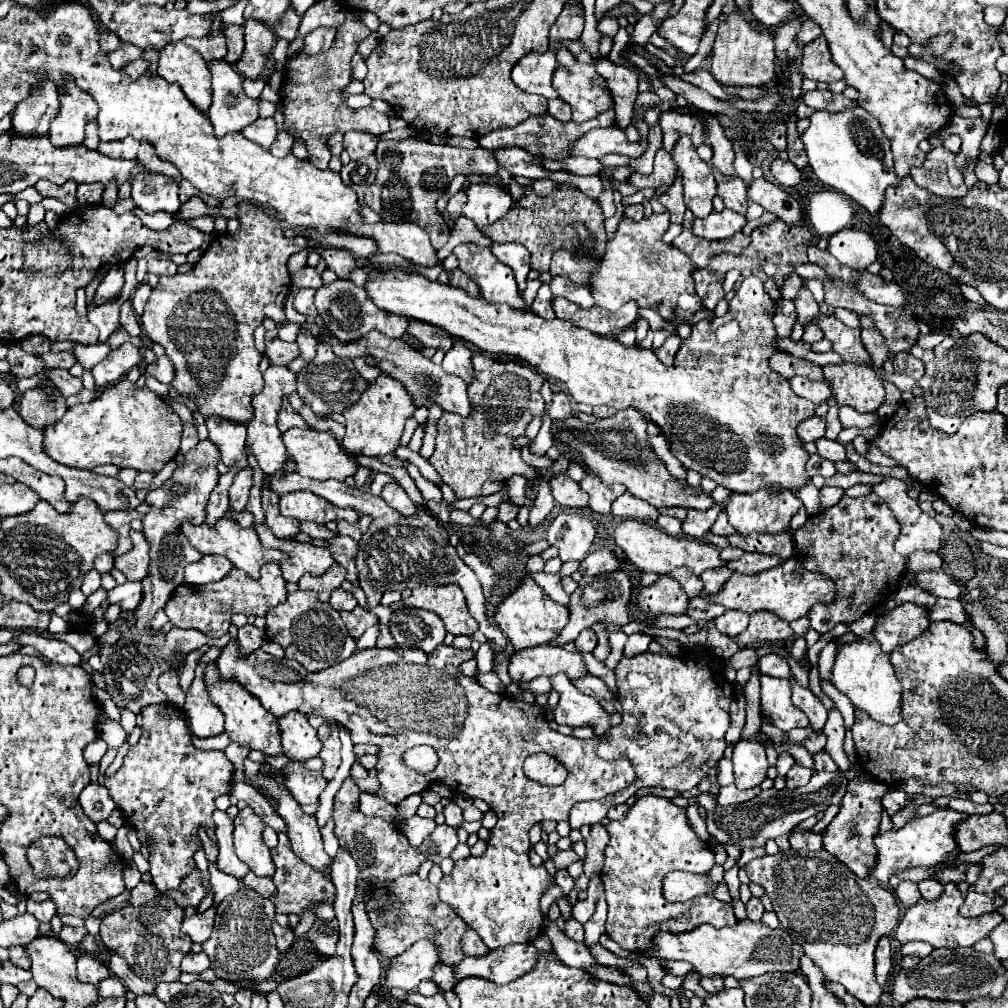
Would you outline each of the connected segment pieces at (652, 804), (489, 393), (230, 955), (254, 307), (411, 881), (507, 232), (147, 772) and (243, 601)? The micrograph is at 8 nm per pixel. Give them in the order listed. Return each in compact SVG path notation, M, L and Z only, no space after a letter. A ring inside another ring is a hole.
M642 796L636 798L624 820L610 822L606 830L610 832L610 842L604 850L604 868L600 874L608 902L606 934L624 950L644 948L660 930L678 934L700 924L722 928L738 922L730 904L714 896L698 896L688 902L672 904L662 894L662 878L668 872L708 872L716 864L710 846L692 830L686 808L676 808L666 798Z
M482 352L472 354L472 364L474 364L474 380L468 386L468 396L470 396L470 404L474 404L474 412L470 412L470 416L466 416L464 420L458 414L444 412L442 418L438 420L436 450L428 458L428 462L442 476L442 482L454 490L456 498L478 496L486 482L506 482L512 476L524 476L528 482L538 480L536 468L522 460L518 448L510 448L510 440L514 440L514 436L522 436L522 432L526 430L530 420L544 412L544 398L540 394L544 376L522 360L500 362Z
M240 890L236 894L226 896L216 910L216 924L212 936L202 944L204 952L210 958L210 968L218 978L236 982L244 978L268 980L278 962L278 950L272 934L272 922L264 912L264 900L252 890ZM252 894L252 896L244 896Z
M240 202L240 210L238 210L238 218L240 218L240 224L242 228L236 232L236 234L218 234L214 236L214 240L210 242L208 250L202 254L202 258L190 268L190 272L186 274L176 274L176 276L162 276L160 282L152 288L152 296L144 308L144 314L140 320L144 320L144 330L146 334L150 336L150 340L158 342L160 346L164 346L166 350L166 356L172 360L174 368L176 368L176 376L172 380L172 386L178 390L178 394L182 396L194 396L194 402L198 406L198 412L208 420L208 418L224 418L224 420L230 420L230 422L236 422L236 424L250 424L250 420L254 418L254 410L252 410L252 396L258 394L262 390L262 374L258 370L258 364L262 360L262 354L260 350L254 346L254 330L262 324L262 318L271 318L273 321L279 321L279 323L286 324L286 316L284 316L284 302L286 302L286 296L290 292L290 272L286 268L286 260L290 254L294 252L300 252L304 248L308 248L308 238L304 236L296 236L296 238L286 238L284 232L282 232L282 226L272 220L270 216L266 216L264 212L260 210L254 210L254 206L250 202Z
M418 874L400 876L396 882L382 884L374 892L374 896L368 900L368 916L372 920L372 926L376 928L374 948L384 958L394 958L402 954L422 938L434 940L440 946L440 960L444 964L454 966L458 964L458 960L464 958L460 940L466 934L468 924L448 904L440 902L436 892L438 888L428 880L420 880Z
M566 184L556 188L550 196L538 196L534 192L528 192L510 208L510 212L502 220L494 222L492 226L484 228L482 232L492 242L524 244L532 254L532 268L542 274L542 272L548 272L550 258L556 250L574 252L580 248L580 240L578 240L576 232L572 230L574 222L584 222L586 226L590 226L592 234L596 236L596 244L598 244L596 252L602 254L604 242L606 242L606 230L604 230L604 216L602 216L598 202L584 196L578 188L566 186Z
M164 702L152 704L142 710L142 718L144 726L138 744L132 746L130 752L124 756L124 766L112 778L106 778L106 788L110 790L112 800L122 808L126 824L138 830L140 842L152 846L150 848L152 882L156 884L158 890L164 892L170 888L178 888L180 880L192 872L194 868L192 856L200 848L200 840L196 836L198 826L206 826L208 836L214 836L214 820L212 820L212 812L216 810L214 798L220 794L228 794L234 768L230 760L224 756L224 752L218 750L204 752L192 744L186 718L180 708L178 710L168 708Z
M268 562L262 566L262 574L258 580L250 580L244 572L232 568L222 580L204 586L188 586L182 584L176 588L172 598L168 600L164 612L178 628L194 628L210 638L220 638L231 626L234 614L246 616L264 616L270 608L278 606L286 600L286 580L278 562Z

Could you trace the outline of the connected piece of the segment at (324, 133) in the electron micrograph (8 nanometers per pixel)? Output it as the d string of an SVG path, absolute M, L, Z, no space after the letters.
M348 12L346 22L338 28L336 40L326 54L320 56L306 56L304 52L296 58L286 60L286 74L284 84L280 88L280 96L284 100L284 130L296 130L296 134L308 144L310 162L320 170L328 168L330 162L330 146L328 138L334 132L348 132L348 130L364 130L382 136L388 132L388 116L376 112L374 108L352 110L348 108L342 98L340 90L350 82L350 58L358 50L358 44L370 34L370 30L356 20L354 12Z

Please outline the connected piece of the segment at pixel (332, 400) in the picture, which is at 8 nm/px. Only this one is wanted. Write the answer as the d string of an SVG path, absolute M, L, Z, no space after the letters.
M326 344L318 346L318 354L312 360L312 364L308 364L298 374L298 394L300 394L300 398L316 414L324 414L324 416L330 416L334 412L344 412L350 404L354 404L354 400L358 400L358 396L366 388L368 388L368 382L356 370L352 360L342 360L342 358L334 356L332 348L328 348Z

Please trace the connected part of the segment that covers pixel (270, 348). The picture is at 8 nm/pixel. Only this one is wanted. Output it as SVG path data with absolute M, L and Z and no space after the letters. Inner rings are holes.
M274 340L272 344L266 346L264 354L270 358L272 364L290 364L290 360L296 360L298 356L298 344L296 342L282 342L282 340Z

